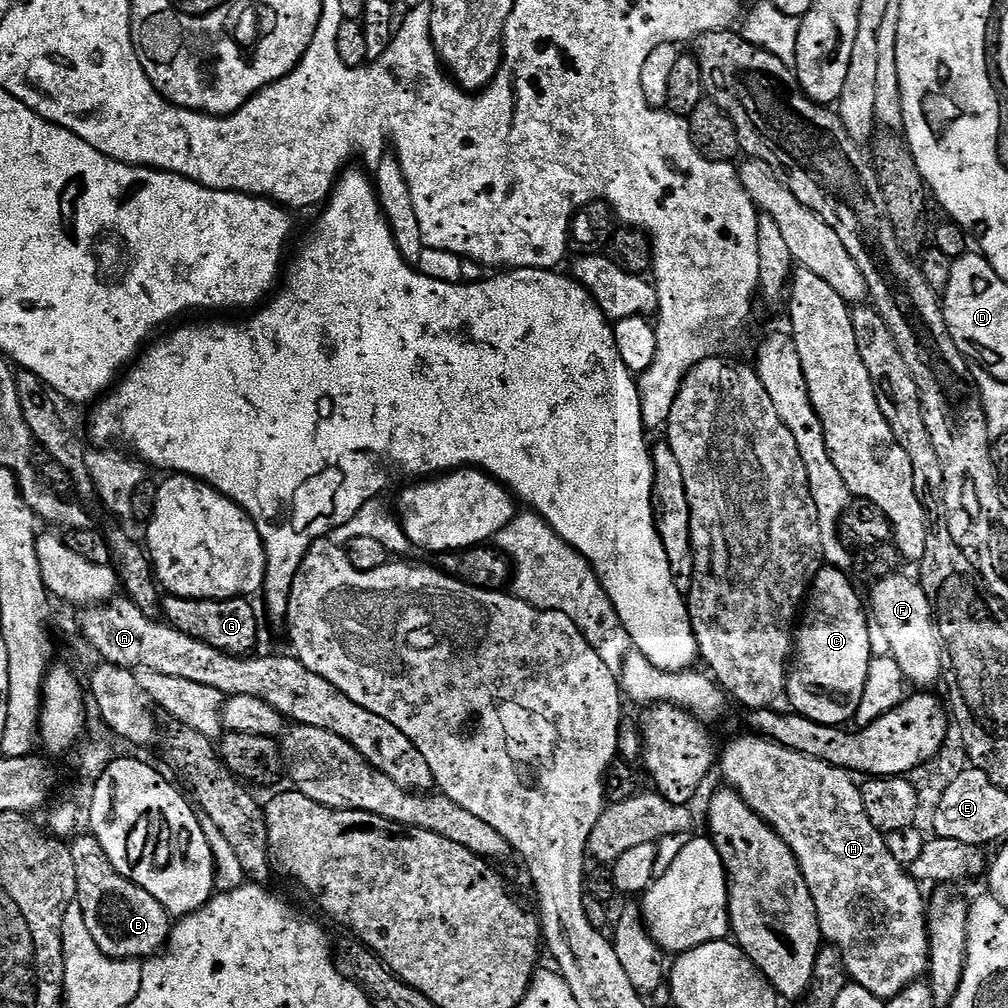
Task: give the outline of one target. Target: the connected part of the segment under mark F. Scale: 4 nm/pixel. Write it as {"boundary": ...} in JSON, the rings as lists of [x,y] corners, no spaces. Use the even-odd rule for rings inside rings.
{"boundary":[[[900,575],[882,576],[871,585],[870,616],[878,632],[880,627],[888,643],[887,651],[898,662],[905,681],[909,685],[917,684],[917,689],[924,690],[939,678],[944,664],[946,668],[946,649],[936,626],[934,605],[924,593],[924,587],[913,577],[911,580]]]}

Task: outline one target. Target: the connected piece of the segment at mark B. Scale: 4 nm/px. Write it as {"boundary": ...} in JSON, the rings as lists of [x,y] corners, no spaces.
{"boundary":[[[79,836],[70,844],[76,875],[76,898],[86,928],[94,942],[98,942],[98,950],[115,960],[143,961],[157,955],[167,945],[172,930],[173,921],[168,912],[154,894],[146,894],[142,886],[114,870],[110,858],[106,858],[106,850],[102,850],[95,836]]]}

